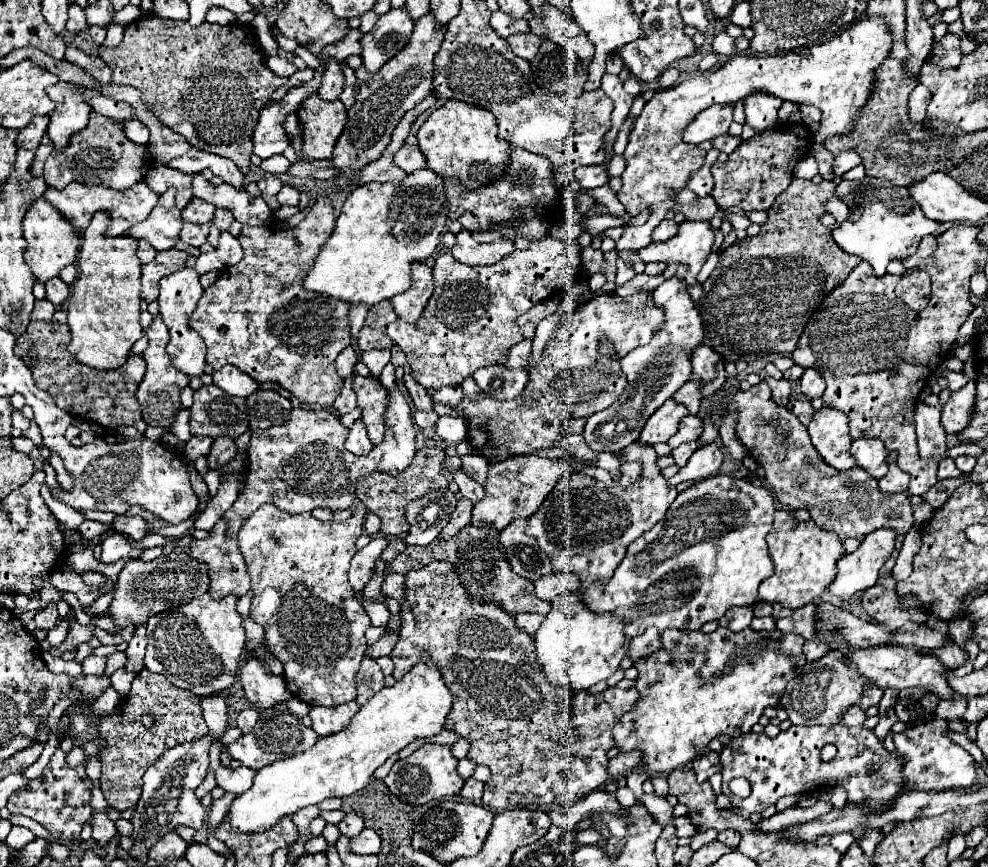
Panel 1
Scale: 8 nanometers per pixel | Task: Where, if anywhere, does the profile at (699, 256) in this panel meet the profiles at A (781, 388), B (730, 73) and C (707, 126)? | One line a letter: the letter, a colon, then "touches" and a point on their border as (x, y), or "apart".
A: apart
B: touches (644, 246)
C: apart

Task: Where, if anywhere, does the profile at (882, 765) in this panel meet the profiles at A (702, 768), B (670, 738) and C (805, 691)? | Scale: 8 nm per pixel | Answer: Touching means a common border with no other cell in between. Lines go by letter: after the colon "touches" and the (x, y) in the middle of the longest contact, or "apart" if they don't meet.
A: touches (720, 762)
B: touches (740, 735)
C: touches (835, 723)

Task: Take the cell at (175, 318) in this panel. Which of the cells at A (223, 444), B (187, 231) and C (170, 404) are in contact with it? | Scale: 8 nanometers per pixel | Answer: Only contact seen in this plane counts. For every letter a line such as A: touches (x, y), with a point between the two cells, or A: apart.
A: apart
B: apart
C: touches (166, 347)

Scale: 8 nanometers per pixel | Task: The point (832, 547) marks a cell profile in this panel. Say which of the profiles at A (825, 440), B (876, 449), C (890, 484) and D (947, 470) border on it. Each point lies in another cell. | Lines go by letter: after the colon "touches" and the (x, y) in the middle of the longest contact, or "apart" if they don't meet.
A: apart
B: apart
C: apart
D: apart

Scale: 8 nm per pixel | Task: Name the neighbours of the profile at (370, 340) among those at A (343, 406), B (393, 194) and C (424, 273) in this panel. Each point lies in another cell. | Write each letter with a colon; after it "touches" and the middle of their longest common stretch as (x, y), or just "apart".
A: apart
B: touches (380, 301)
C: touches (394, 308)

